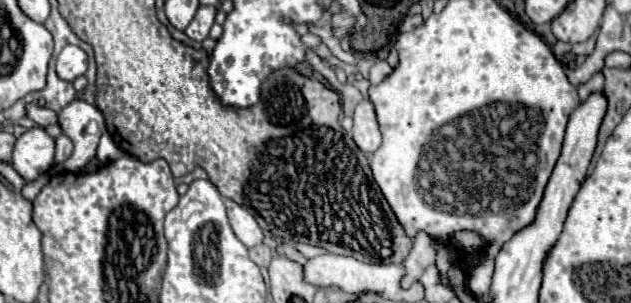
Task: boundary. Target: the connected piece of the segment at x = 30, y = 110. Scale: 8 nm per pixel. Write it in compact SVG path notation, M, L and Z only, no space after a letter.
M29 104L27 106L27 116L33 118L39 126L49 126L49 124L57 124L57 112L49 110L49 108L41 108L37 104Z

